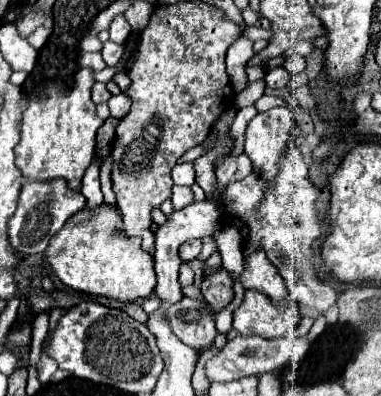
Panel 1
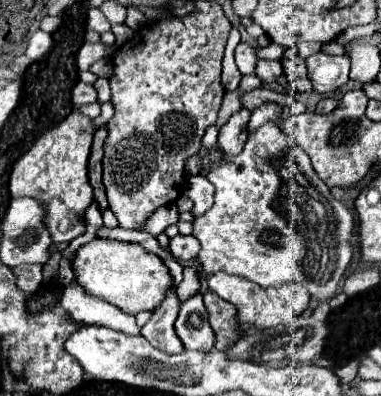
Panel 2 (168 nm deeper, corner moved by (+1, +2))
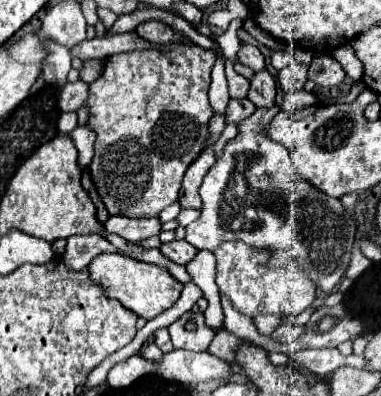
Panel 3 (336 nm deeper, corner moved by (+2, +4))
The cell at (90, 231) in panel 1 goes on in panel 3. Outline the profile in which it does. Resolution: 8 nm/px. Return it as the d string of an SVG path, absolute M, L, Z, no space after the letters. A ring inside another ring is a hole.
M115 253L97 255L89 265L89 277L95 283L99 283L111 299L117 299L123 307L133 311L137 317L143 317L145 321L169 309L179 299L183 289L183 285L177 279L173 279L167 269L151 265L151 263L141 263Z

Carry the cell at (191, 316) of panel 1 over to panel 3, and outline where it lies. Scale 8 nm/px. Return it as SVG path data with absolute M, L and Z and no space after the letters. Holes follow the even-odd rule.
M183 313L175 323L169 327L169 335L175 349L189 349L189 351L207 351L213 331L205 325L203 313Z

